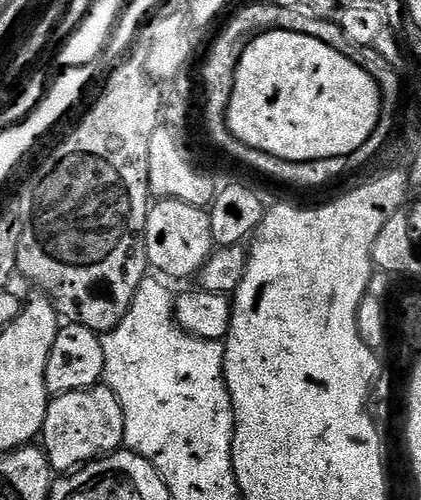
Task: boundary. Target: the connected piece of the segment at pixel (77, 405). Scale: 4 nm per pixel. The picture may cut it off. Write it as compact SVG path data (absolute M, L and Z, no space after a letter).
M104 383L50 399L43 429L43 451L54 473L68 474L90 460L118 451L125 442L123 410L117 395Z

